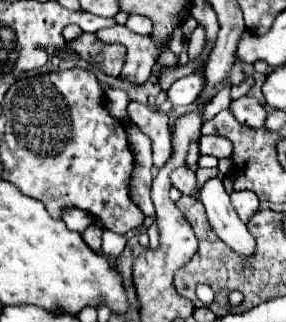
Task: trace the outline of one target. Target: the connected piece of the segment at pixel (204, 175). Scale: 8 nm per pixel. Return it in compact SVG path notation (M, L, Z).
M198 168L196 171L196 176L198 179L198 190L194 197L196 200L198 200L198 198L200 197L200 189L203 187L204 183L212 178L212 177L216 177L218 175L219 171L217 168L210 168L210 169L206 169L206 168Z

